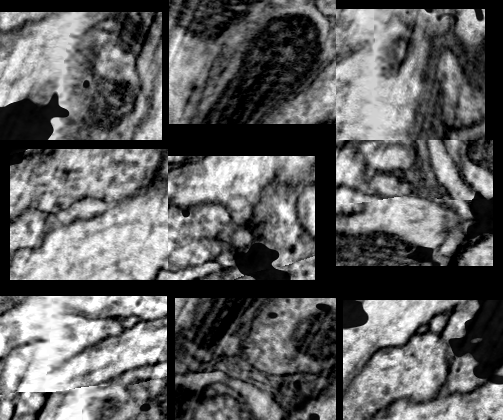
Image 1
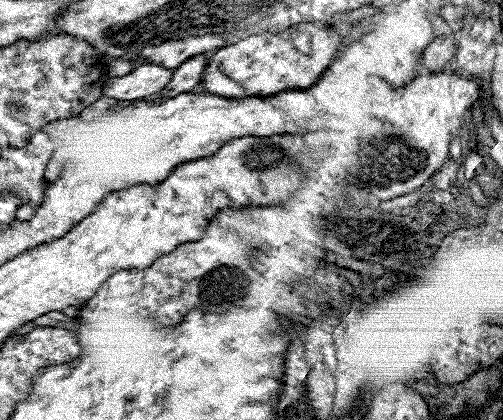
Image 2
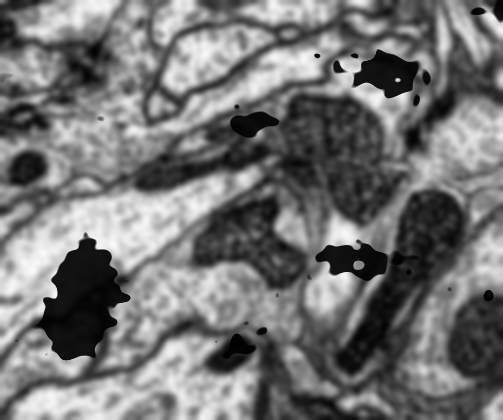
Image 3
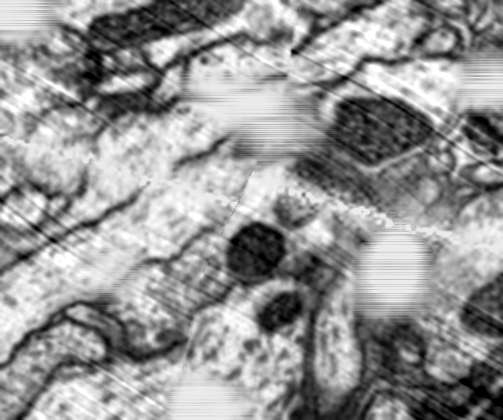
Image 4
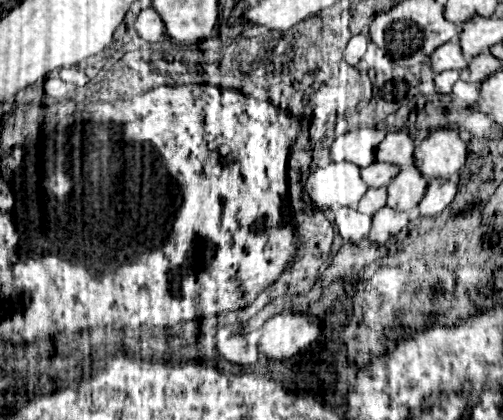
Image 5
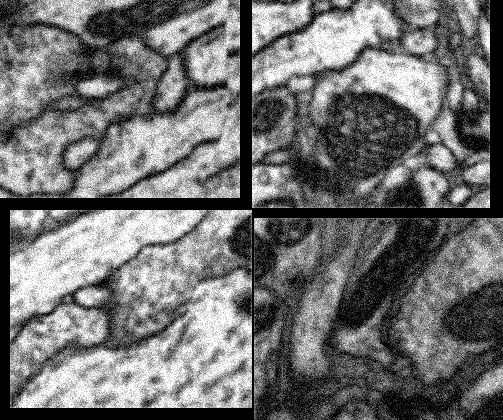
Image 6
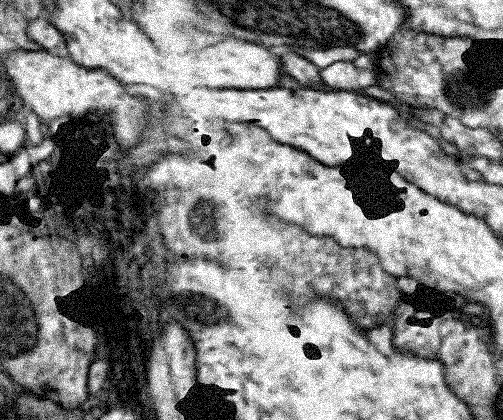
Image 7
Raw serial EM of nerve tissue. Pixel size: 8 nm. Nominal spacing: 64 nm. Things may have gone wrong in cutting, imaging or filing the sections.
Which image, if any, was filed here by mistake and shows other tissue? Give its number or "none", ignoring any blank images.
5

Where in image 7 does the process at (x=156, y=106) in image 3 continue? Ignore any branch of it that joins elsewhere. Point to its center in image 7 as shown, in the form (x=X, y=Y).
(x=299, y=69)

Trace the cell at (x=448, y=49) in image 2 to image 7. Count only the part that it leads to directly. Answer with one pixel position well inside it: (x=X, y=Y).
(x=41, y=32)

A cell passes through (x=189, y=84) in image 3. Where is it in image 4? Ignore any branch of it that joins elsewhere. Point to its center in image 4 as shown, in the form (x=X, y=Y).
(x=226, y=69)

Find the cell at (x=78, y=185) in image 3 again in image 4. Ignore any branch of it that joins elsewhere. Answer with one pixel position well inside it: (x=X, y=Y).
(x=58, y=204)

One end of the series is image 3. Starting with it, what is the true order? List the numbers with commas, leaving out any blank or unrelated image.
3, 1, 6, 4, 2, 7

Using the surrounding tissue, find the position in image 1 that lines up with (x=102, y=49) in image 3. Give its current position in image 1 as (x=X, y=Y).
(x=249, y=225)

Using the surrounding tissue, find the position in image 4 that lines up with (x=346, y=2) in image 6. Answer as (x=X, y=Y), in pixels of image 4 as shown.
(x=342, y=18)

